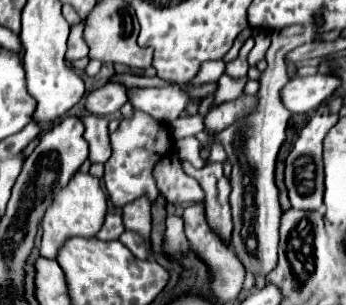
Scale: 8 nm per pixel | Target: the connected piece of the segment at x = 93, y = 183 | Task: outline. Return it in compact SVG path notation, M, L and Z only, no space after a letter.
M77 173L75 179L71 179L71 183L63 191L59 191L59 195L55 195L55 203L47 209L47 215L41 223L43 229L41 255L55 259L67 239L95 237L105 223L105 215L107 215L107 193L101 187L101 179Z

